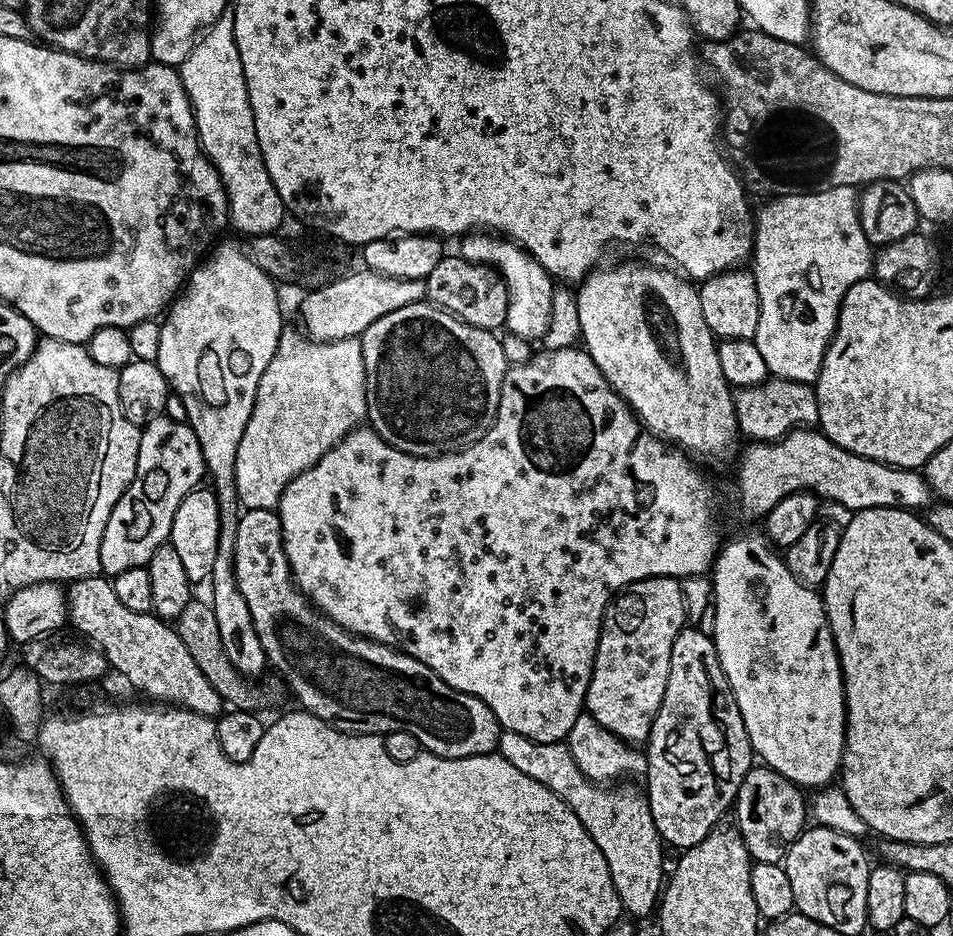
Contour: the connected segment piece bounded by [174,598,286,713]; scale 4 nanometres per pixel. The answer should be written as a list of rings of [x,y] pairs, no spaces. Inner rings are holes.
[[[193,598],[186,606],[186,610],[182,610],[182,614],[176,617],[174,627],[182,638],[182,643],[186,645],[190,658],[194,658],[198,670],[206,674],[206,682],[210,682],[210,686],[218,690],[220,699],[225,705],[242,712],[259,713],[260,708],[268,708],[286,696],[285,685],[279,679],[253,682],[249,677],[242,676],[238,670],[234,670],[234,666],[230,666],[226,658],[226,650],[222,650],[222,637],[218,635],[218,621],[214,619],[211,603],[204,601],[203,604],[200,598]]]

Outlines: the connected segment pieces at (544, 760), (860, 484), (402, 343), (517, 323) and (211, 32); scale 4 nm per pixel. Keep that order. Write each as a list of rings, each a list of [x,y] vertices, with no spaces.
[[[501,731],[498,755],[506,758],[510,766],[522,770],[522,774],[534,778],[534,782],[542,782],[542,786],[554,790],[554,794],[558,794],[558,798],[562,798],[562,802],[566,802],[566,806],[578,814],[578,822],[586,826],[590,838],[598,842],[602,858],[606,858],[608,873],[614,882],[621,909],[632,916],[648,916],[651,912],[653,915],[657,911],[662,885],[666,880],[666,848],[656,832],[647,799],[636,792],[611,792],[608,789],[611,787],[601,786],[585,778],[564,742],[534,742],[522,734]]]
[[[798,427],[786,433],[780,440],[771,443],[749,443],[744,453],[741,451],[740,465],[736,468],[736,496],[740,499],[740,508],[748,516],[763,518],[768,515],[786,494],[812,491],[821,501],[850,506],[853,512],[861,512],[867,508],[906,508],[924,510],[933,499],[932,491],[919,471],[910,468],[894,468],[891,464],[874,462],[870,458],[862,458],[853,452],[842,450],[829,436],[815,427]]]
[[[422,299],[410,306],[401,306],[391,314],[385,314],[383,318],[378,318],[378,322],[366,326],[366,330],[358,339],[362,346],[362,362],[366,370],[366,406],[368,407],[366,420],[390,446],[415,456],[443,456],[446,452],[459,452],[460,449],[478,442],[490,430],[498,414],[498,398],[502,394],[502,382],[510,367],[506,354],[502,354],[501,337],[496,332],[470,326],[454,314],[450,314],[445,308]]]
[[[477,230],[465,235],[459,244],[458,254],[463,260],[469,260],[471,264],[477,266],[487,266],[504,279],[504,285],[508,291],[507,331],[529,342],[543,341],[551,318],[553,277],[549,276],[544,267],[520,245],[512,243],[507,238],[501,238],[499,235]]]
[[[226,10],[193,43],[190,54],[178,66],[182,86],[192,103],[200,147],[208,161],[216,167],[228,195],[228,218],[231,227],[249,236],[270,236],[286,217],[282,198],[274,190],[274,182],[264,165],[258,134],[254,130],[254,114],[246,90],[242,58],[234,42],[234,14]]]

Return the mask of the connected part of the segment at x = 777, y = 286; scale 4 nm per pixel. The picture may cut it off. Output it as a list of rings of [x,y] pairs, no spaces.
[[[837,186],[832,190],[822,190],[821,193],[790,194],[769,199],[764,209],[757,211],[754,216],[754,235],[752,237],[752,255],[750,257],[750,271],[756,279],[758,286],[758,330],[756,331],[756,345],[766,361],[769,377],[789,379],[790,382],[798,382],[815,385],[818,374],[822,370],[822,362],[826,350],[830,346],[832,336],[836,332],[838,314],[842,306],[842,298],[846,298],[846,292],[850,286],[869,279],[874,272],[874,248],[868,243],[866,234],[862,230],[860,221],[860,201],[857,189],[850,186]]]

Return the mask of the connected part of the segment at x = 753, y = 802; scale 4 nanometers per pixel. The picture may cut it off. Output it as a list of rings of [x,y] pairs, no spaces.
[[[759,766],[739,777],[740,789],[736,791],[734,823],[740,828],[746,850],[757,864],[783,861],[788,847],[806,827],[806,796],[800,785],[782,778],[773,768]]]

